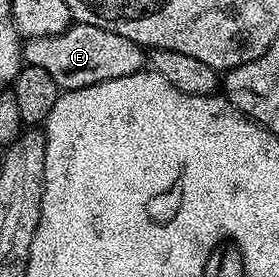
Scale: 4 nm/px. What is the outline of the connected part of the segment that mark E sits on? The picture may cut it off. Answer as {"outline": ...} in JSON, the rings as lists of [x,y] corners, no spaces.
{"outline":[[[80,23],[70,24],[59,35],[28,38],[22,44],[21,56],[25,65],[47,71],[61,91],[107,83],[107,79],[123,79],[123,75],[142,72],[147,65],[146,50],[131,39],[123,39],[123,35],[115,35],[115,31],[103,31],[103,27]]]}

